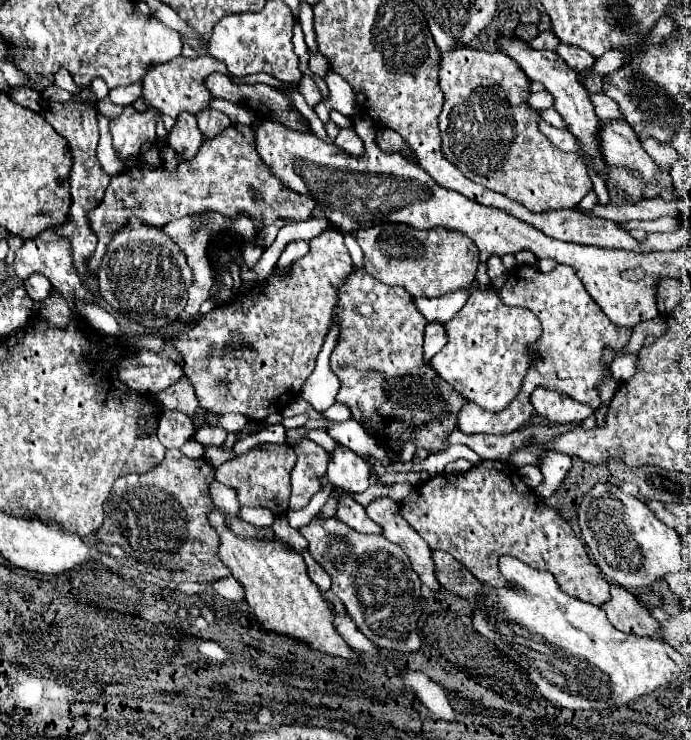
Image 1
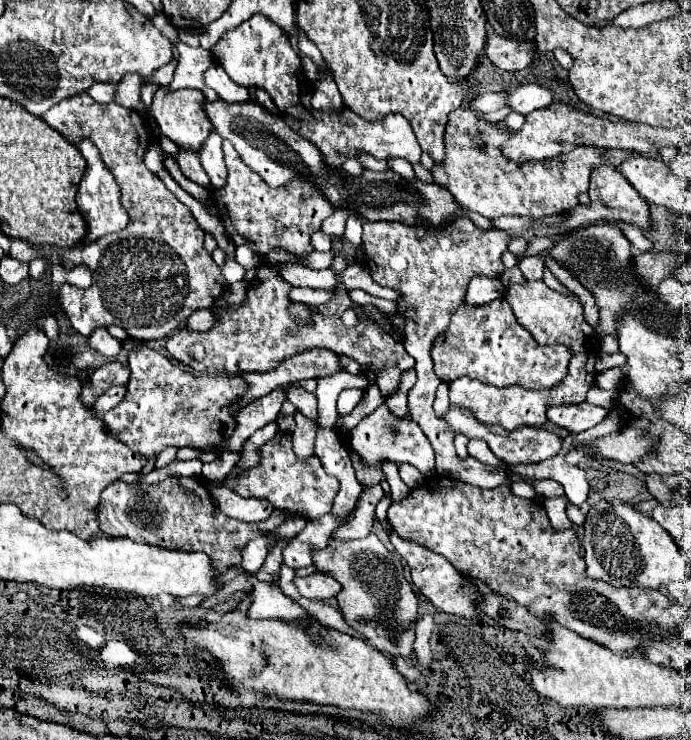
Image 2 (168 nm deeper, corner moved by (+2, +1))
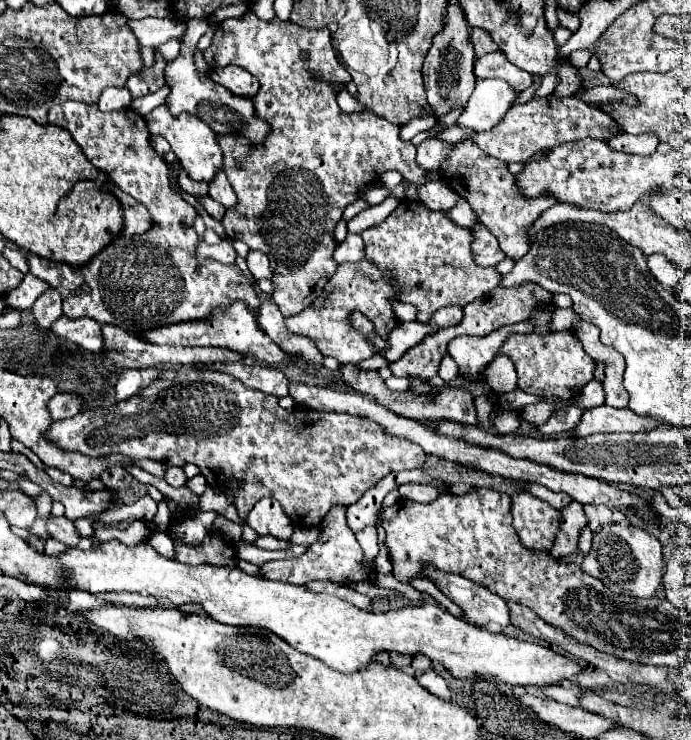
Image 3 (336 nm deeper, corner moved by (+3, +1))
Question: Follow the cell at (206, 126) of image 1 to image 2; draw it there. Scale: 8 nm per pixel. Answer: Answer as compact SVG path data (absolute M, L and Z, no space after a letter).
M209 133L207 141L203 143L201 151L199 151L199 159L203 169L207 171L211 185L217 189L221 185L225 185L225 177L227 177L227 169L225 169L225 161L223 161L223 151L221 151L221 137L217 133Z

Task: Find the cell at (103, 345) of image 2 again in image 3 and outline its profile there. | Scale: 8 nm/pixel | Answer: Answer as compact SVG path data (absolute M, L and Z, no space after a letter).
M62 315L50 327L50 331L56 333L58 337L64 337L64 339L76 343L82 349L88 349L88 351L102 351L102 347L104 347L102 333L100 333L100 323L94 323L88 317L70 321Z

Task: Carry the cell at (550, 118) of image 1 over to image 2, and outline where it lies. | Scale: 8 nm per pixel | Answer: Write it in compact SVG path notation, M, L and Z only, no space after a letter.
M535 83L509 87L507 91L509 91L509 105L513 107L513 111L519 111L523 115L529 115L537 109L547 109L553 103L551 91Z

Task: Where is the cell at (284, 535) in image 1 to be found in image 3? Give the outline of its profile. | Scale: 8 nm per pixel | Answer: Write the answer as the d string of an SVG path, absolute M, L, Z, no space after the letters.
M258 537L252 545L260 547L260 549L286 549L290 543L280 541L280 539L272 539L272 537Z

